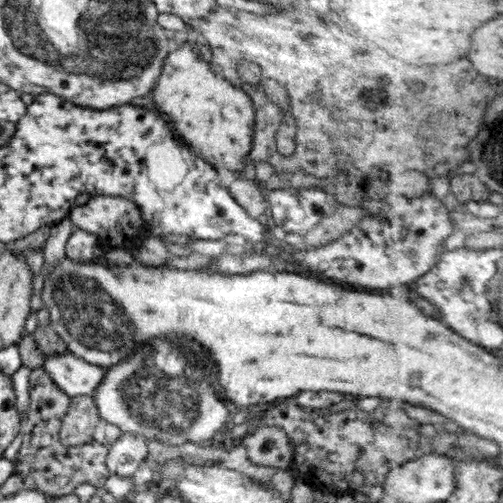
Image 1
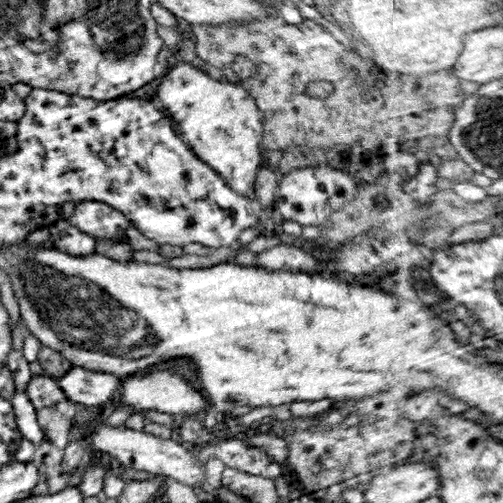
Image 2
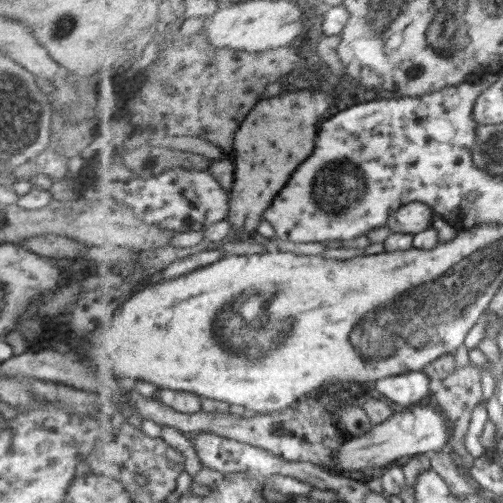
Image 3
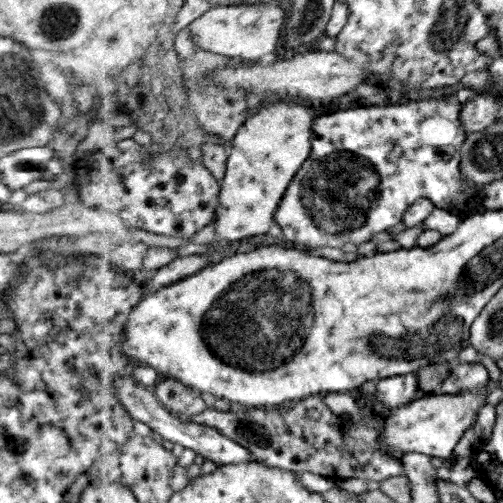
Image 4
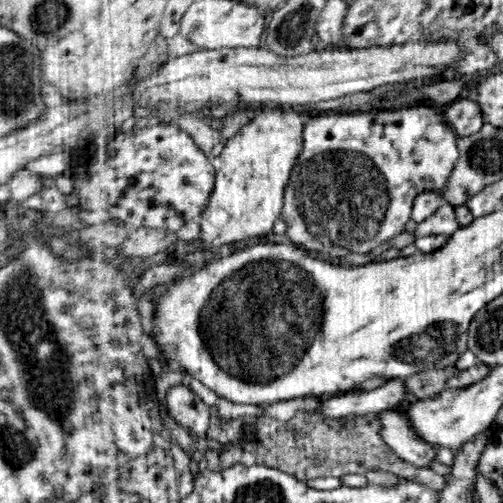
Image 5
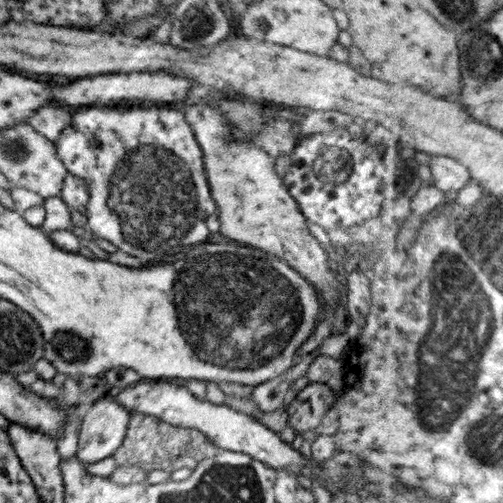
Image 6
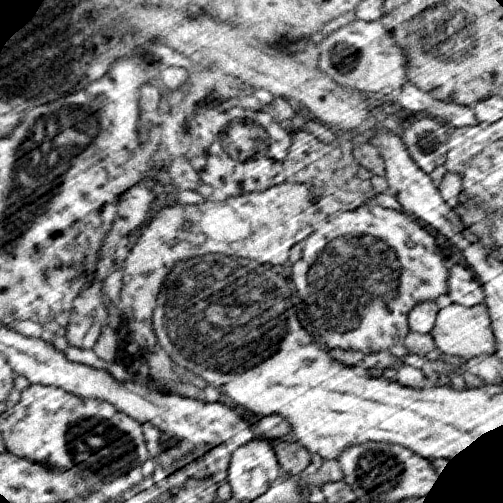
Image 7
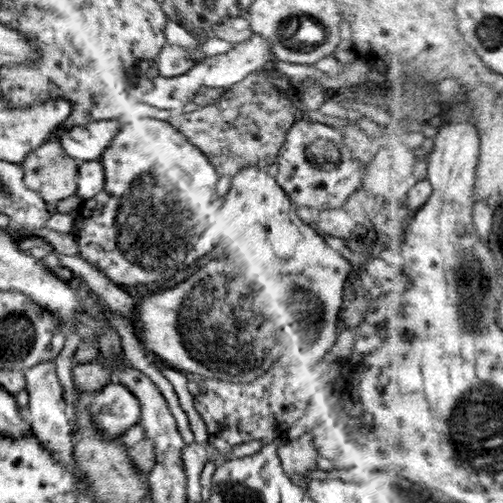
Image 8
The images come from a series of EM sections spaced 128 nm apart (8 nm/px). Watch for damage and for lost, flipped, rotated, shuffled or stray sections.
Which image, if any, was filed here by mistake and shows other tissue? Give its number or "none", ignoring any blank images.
none

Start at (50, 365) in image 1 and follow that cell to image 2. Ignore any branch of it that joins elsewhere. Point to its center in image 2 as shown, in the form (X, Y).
(87, 388)

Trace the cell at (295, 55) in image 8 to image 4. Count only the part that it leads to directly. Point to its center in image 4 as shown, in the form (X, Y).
(249, 32)

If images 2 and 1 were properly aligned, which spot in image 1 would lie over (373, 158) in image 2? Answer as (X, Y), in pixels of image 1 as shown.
(375, 172)

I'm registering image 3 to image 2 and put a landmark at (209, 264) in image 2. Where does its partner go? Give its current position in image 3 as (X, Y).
(302, 257)

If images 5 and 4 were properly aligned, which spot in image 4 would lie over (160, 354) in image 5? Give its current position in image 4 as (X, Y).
(158, 351)

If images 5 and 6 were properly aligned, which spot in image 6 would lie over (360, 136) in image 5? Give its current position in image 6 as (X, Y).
(132, 128)

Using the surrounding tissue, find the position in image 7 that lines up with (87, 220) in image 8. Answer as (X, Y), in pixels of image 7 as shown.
(400, 337)

